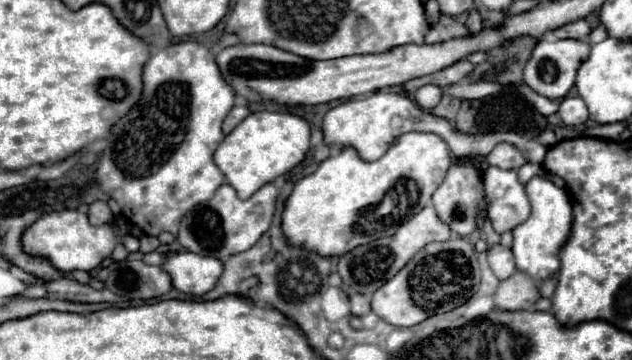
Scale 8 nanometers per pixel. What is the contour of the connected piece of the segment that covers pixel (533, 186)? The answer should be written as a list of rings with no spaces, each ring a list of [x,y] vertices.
[[[533,177],[525,185],[525,191],[531,201],[531,215],[523,225],[513,229],[511,251],[515,255],[517,269],[531,275],[537,283],[543,283],[549,275],[553,275],[559,269],[559,253],[567,243],[573,227],[573,207],[569,195],[563,189],[555,187],[555,183],[549,177]]]

